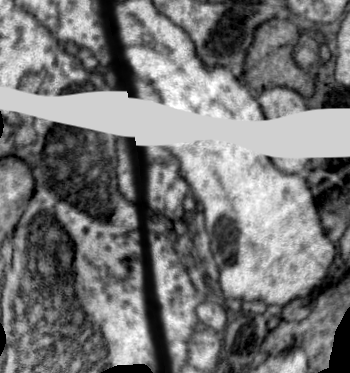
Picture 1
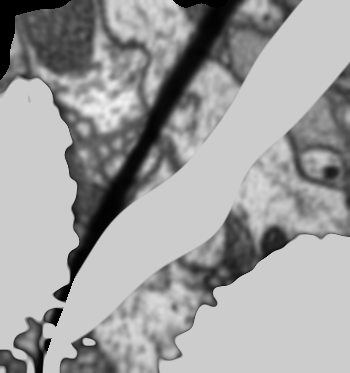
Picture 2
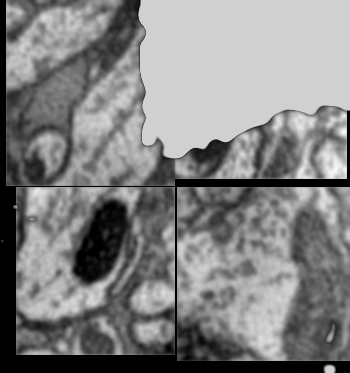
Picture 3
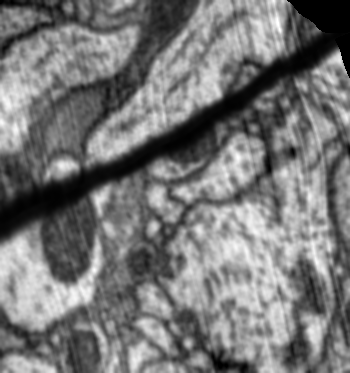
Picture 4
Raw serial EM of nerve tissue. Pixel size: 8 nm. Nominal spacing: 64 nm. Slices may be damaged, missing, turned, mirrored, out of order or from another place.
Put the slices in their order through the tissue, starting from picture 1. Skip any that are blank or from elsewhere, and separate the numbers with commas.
1, 2, 3, 4

